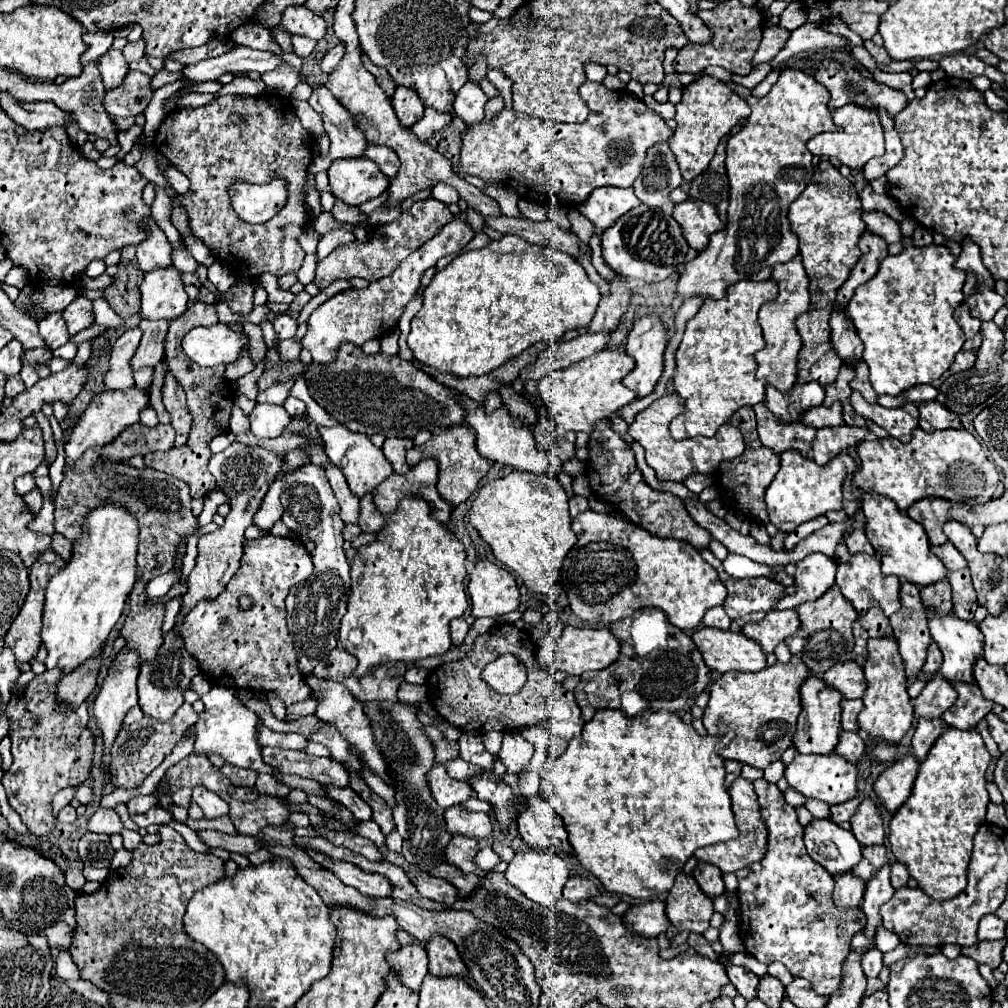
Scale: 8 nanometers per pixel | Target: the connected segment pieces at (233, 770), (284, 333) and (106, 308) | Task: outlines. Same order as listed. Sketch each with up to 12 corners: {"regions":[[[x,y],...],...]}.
{"regions":[[[222,766],[222,774],[234,786],[252,788],[256,782],[254,770]],[[276,314],[278,340],[294,338],[296,322],[290,314]],[[102,298],[93,300],[94,322],[123,327],[123,319]]]}

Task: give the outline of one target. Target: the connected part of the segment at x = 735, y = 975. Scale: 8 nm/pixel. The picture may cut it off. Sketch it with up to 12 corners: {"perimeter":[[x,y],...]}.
{"perimeter":[[728,968],[728,978],[748,1002],[756,998],[760,978],[754,972]]}

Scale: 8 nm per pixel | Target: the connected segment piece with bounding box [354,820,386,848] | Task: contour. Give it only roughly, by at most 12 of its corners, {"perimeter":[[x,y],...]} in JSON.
{"perimeter":[[374,820],[358,822],[360,836],[370,838],[378,848],[384,846],[384,834]]}

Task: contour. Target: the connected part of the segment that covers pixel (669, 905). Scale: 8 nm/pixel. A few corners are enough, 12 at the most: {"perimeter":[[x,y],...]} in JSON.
{"perimeter":[[678,874],[666,896],[666,936],[710,928],[712,900]]}

